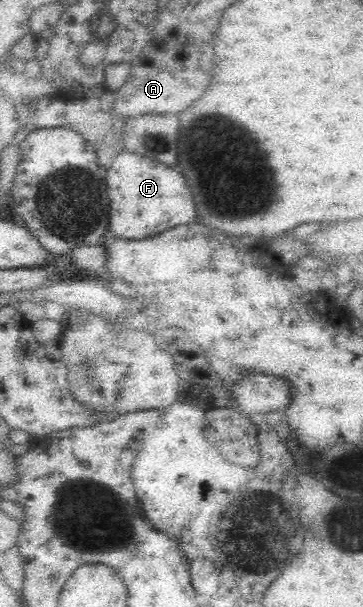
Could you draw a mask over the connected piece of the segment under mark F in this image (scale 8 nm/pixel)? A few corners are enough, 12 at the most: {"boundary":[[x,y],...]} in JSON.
{"boundary":[[116,146],[110,236],[142,240],[197,217],[179,171]]}

